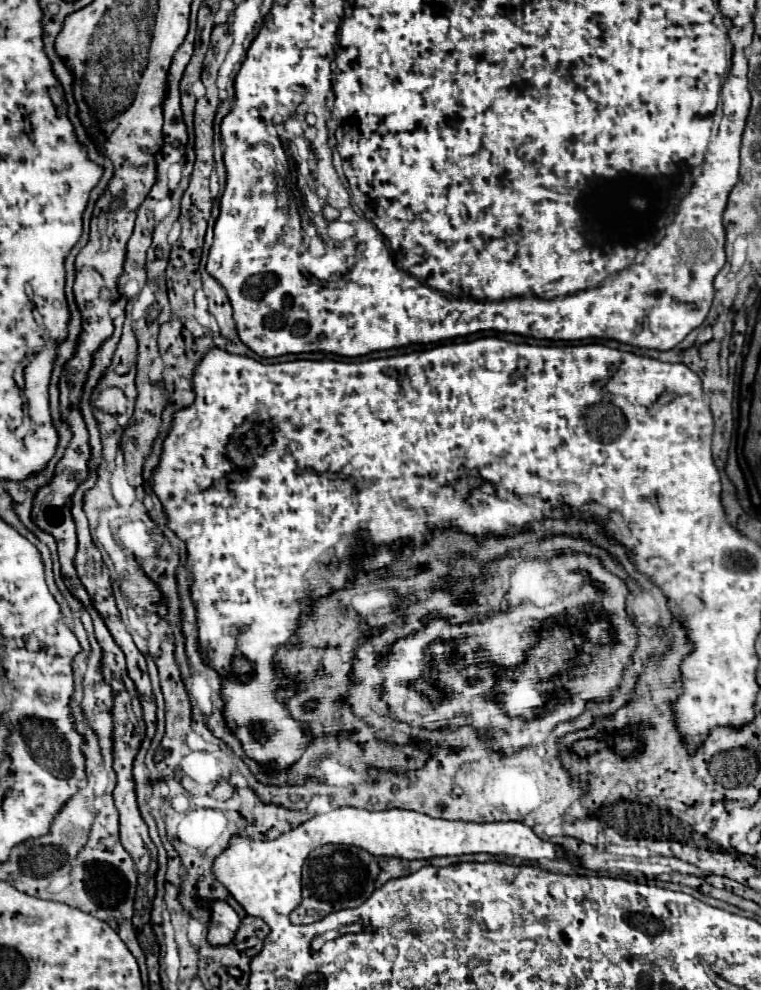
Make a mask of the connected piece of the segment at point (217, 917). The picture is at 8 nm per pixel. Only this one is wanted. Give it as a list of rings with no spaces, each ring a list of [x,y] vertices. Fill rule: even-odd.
[[[215,902],[211,904],[211,908],[213,908],[213,916],[211,916],[211,928],[209,928],[209,942],[213,946],[231,944],[231,938],[239,928],[237,912],[227,902]]]

